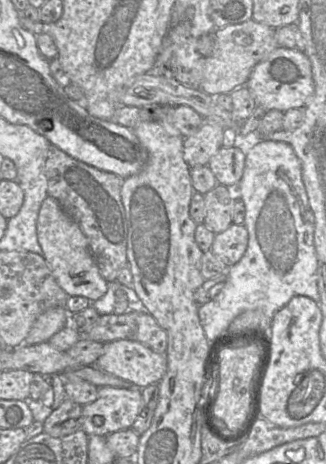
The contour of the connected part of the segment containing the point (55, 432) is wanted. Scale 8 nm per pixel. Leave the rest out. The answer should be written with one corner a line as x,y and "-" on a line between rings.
65,398
43,422
43,432
58,438
81,429
82,407
69,398

